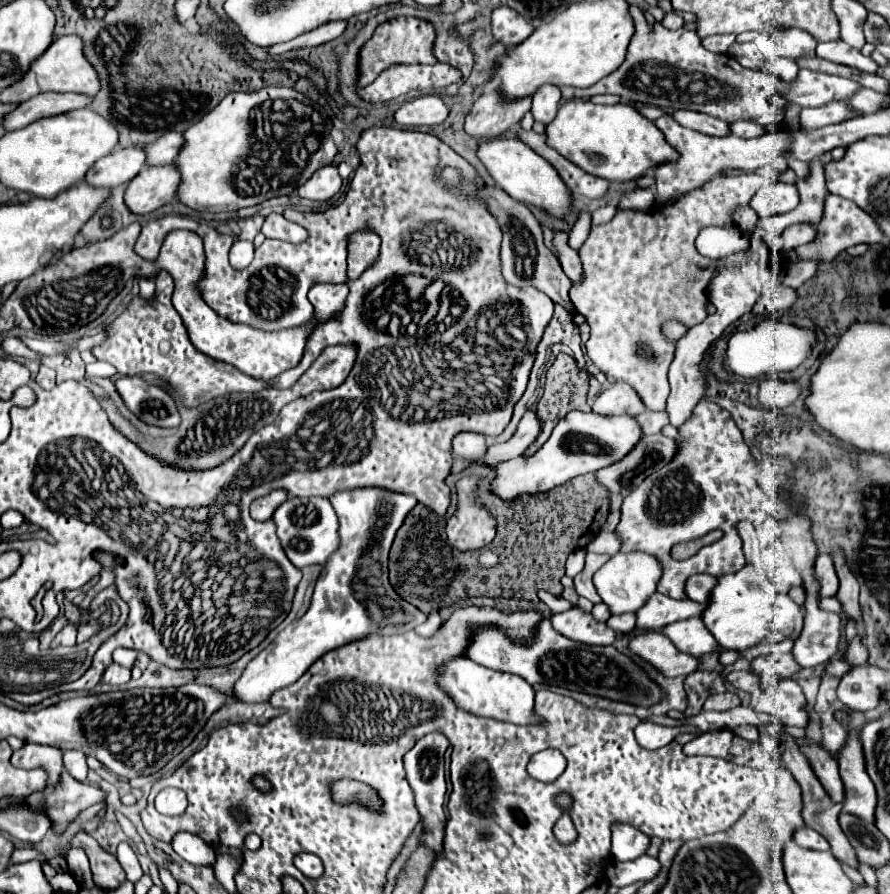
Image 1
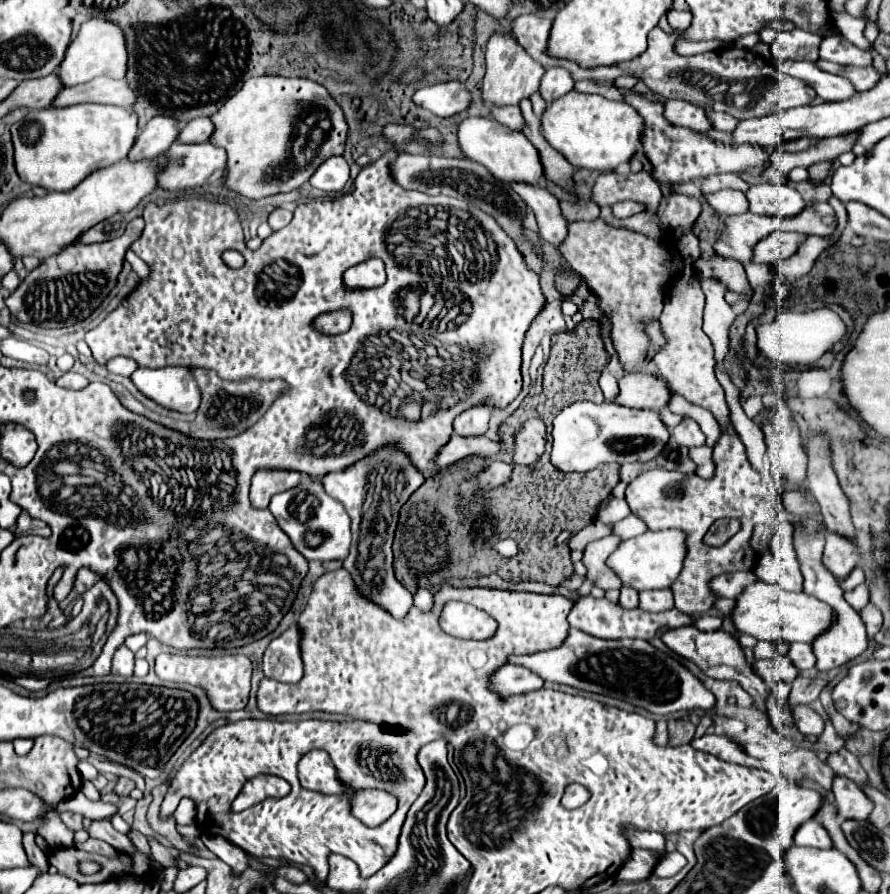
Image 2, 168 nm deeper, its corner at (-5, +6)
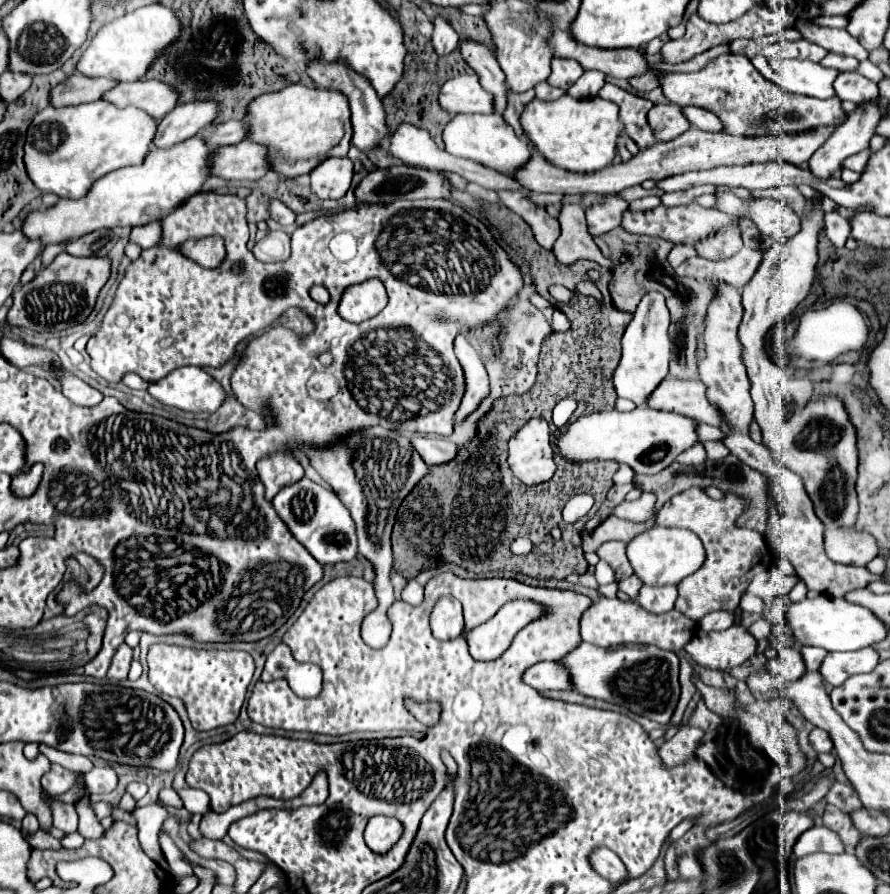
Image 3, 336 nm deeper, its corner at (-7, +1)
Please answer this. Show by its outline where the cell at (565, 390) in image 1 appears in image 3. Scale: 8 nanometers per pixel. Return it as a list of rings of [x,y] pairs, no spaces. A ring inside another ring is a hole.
[[[480,200],[482,206],[482,216],[490,222],[492,228],[496,228],[500,232],[500,238],[512,248],[516,250],[524,262],[528,262],[530,270],[528,274],[534,280],[536,292],[540,296],[544,296],[546,300],[550,300],[558,310],[562,310],[566,314],[566,318],[570,320],[570,330],[566,332],[552,332],[544,338],[542,344],[542,354],[540,354],[540,378],[534,384],[534,388],[530,392],[526,392],[524,396],[506,396],[496,400],[496,404],[492,406],[492,410],[480,418],[478,422],[478,430],[476,436],[460,446],[458,454],[438,466],[430,466],[428,468],[428,476],[424,476],[424,480],[420,480],[420,484],[416,484],[416,488],[404,498],[404,504],[400,504],[398,514],[396,514],[396,524],[392,528],[392,552],[394,552],[394,570],[404,574],[406,580],[412,580],[418,576],[420,570],[428,568],[428,564],[438,564],[438,562],[454,562],[458,560],[458,564],[470,572],[494,572],[494,570],[516,570],[522,574],[528,574],[532,578],[566,578],[568,574],[584,574],[588,568],[588,562],[584,558],[582,552],[582,528],[584,524],[598,512],[598,508],[604,504],[608,490],[612,488],[612,476],[618,470],[618,464],[614,460],[590,460],[584,464],[572,464],[570,460],[564,460],[564,456],[558,456],[558,470],[556,474],[544,482],[542,486],[524,486],[520,484],[520,480],[516,480],[516,476],[512,476],[508,462],[506,462],[506,444],[512,438],[512,434],[516,434],[530,418],[534,416],[542,416],[542,418],[552,418],[552,408],[566,396],[574,398],[578,402],[576,408],[576,418],[586,414],[586,412],[606,412],[606,410],[614,410],[614,402],[616,402],[616,390],[612,384],[612,372],[616,370],[618,362],[620,362],[620,336],[624,334],[624,328],[628,326],[628,320],[632,320],[632,314],[626,314],[618,308],[614,308],[610,294],[608,294],[608,282],[612,278],[610,272],[606,272],[606,268],[598,266],[596,262],[588,262],[588,260],[578,260],[576,264],[564,266],[560,264],[552,252],[540,248],[528,228],[528,224],[512,214],[506,206],[502,204],[492,204],[486,200]],[[594,268],[600,272],[600,280],[596,282],[596,286],[600,288],[602,296],[604,296],[604,304],[600,306],[592,296],[582,296],[576,292],[576,284],[578,282],[586,282],[588,276],[586,272]],[[552,284],[560,284],[566,286],[568,290],[572,290],[572,298],[568,304],[556,302],[548,288]],[[464,476],[470,476],[470,482],[464,490]],[[574,494],[592,494],[596,498],[596,504],[592,508],[592,512],[584,518],[580,518],[580,522],[576,524],[566,524],[562,520],[562,508],[568,502],[570,496]],[[552,526],[560,526],[562,528],[562,540],[552,540],[550,536],[550,528]],[[518,536],[528,536],[534,542],[532,554],[528,556],[514,556],[510,552],[510,544],[512,538]]]

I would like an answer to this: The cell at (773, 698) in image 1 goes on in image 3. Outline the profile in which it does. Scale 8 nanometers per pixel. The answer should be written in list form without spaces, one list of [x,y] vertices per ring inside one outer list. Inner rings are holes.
[[[814,728],[814,730],[810,732],[810,744],[812,744],[812,748],[814,748],[818,754],[822,754],[822,752],[832,752],[832,748],[834,748],[828,732],[824,732],[824,730],[820,730],[820,728]]]

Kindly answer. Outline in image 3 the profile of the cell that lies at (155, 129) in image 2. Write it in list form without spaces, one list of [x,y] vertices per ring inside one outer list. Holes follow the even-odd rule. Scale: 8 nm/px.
[[[196,100],[188,104],[178,104],[174,112],[170,112],[160,124],[154,138],[154,146],[170,148],[186,138],[200,134],[206,126],[210,126],[220,108],[214,100]]]

